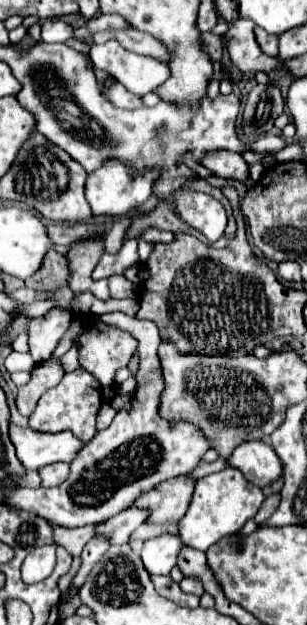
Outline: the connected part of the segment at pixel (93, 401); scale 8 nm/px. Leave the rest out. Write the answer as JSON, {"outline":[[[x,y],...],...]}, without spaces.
{"outline":[[[75,369],[71,373],[65,373],[61,383],[53,389],[49,389],[37,403],[35,411],[29,417],[29,427],[41,433],[61,433],[71,431],[75,437],[79,437],[83,443],[91,441],[97,433],[95,419],[101,407],[101,385],[99,381],[87,373],[85,369]]]}

